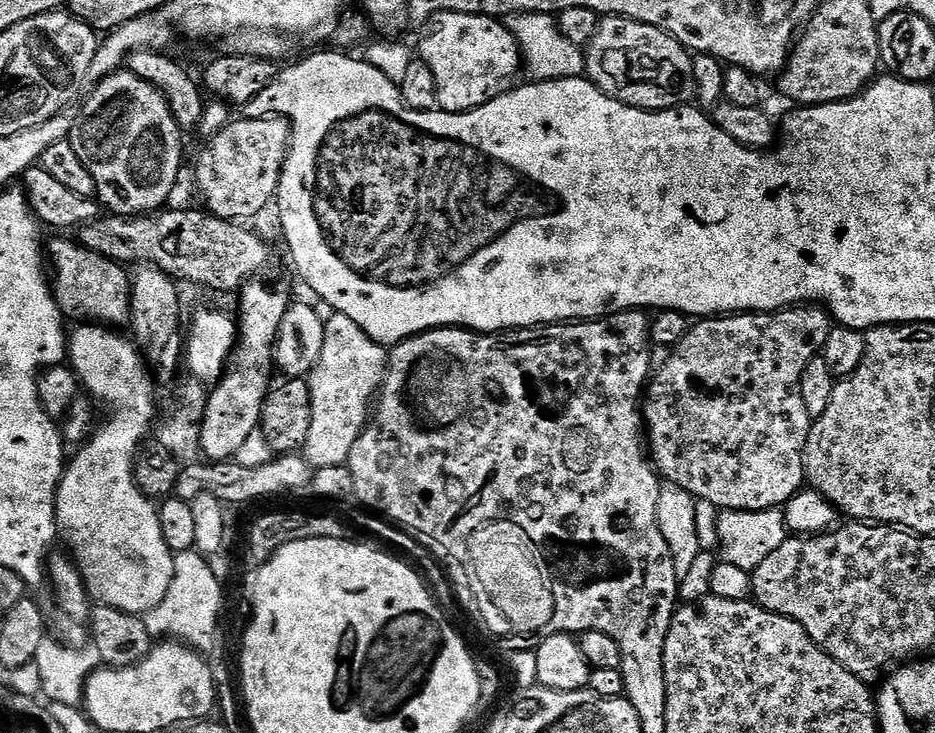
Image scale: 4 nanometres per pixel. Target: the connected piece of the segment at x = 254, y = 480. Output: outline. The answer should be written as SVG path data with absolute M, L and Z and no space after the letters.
M300 454L277 455L266 466L237 466L231 461L199 462L186 464L180 469L176 483L175 497L192 503L202 493L212 493L225 504L237 500L240 504L252 504L263 496L280 496L283 492L292 492L295 488L307 489L312 483L313 467Z

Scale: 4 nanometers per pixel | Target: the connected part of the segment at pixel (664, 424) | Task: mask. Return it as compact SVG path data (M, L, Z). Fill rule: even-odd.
M793 306L779 312L767 314L721 314L711 318L700 318L689 327L686 338L667 353L668 361L655 369L646 395L642 401L642 415L646 429L646 447L650 459L659 475L674 486L682 486L697 501L707 502L716 510L766 510L783 509L805 487L804 451L808 435L812 433L814 417L806 410L802 402L802 373L806 366L821 355L826 338L834 326L834 321L827 311L820 306Z

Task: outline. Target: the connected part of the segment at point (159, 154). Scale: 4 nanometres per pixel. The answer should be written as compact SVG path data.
M129 70L111 72L95 87L92 97L83 101L84 113L75 117L70 139L74 150L78 150L78 158L86 162L86 170L94 174L96 196L109 213L117 216L138 216L161 211L176 188L180 163L184 160L184 144L180 141L182 131L167 98L150 82Z

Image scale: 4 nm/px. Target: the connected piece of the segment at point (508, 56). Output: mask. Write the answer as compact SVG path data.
M439 12L419 25L420 41L417 42L418 59L426 62L438 82L438 105L445 112L469 112L486 102L511 92L517 83L516 75L522 72L520 43L503 19L461 12Z

